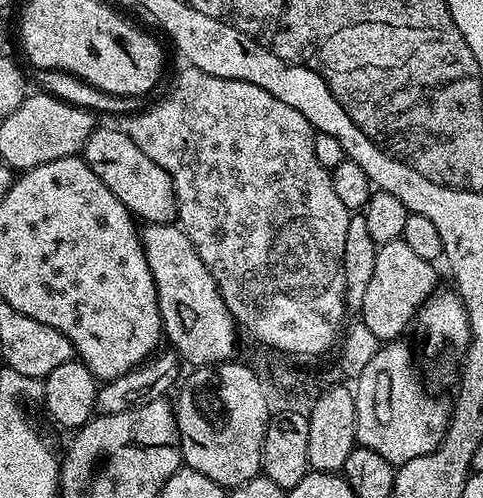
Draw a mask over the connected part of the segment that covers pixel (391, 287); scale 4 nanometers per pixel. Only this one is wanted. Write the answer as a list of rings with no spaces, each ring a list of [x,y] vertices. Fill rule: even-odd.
[[[401,237],[380,243],[375,256],[375,268],[361,301],[360,325],[367,327],[381,344],[400,339],[409,322],[411,326],[416,319],[421,306],[438,289],[437,268],[434,263],[422,260]]]

